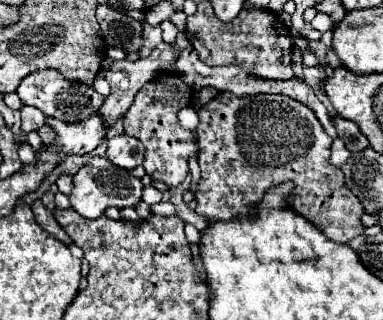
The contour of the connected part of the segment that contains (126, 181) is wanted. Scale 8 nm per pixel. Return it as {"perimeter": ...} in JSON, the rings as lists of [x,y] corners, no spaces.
{"perimeter":[[[95,156],[93,162],[95,162],[95,166],[91,164],[91,166],[85,166],[77,172],[75,188],[69,194],[71,208],[91,220],[103,216],[107,208],[119,208],[119,210],[121,208],[137,208],[137,204],[141,202],[141,190],[143,190],[141,180],[131,176],[127,170],[121,170],[119,166],[111,164],[107,158]]]}

